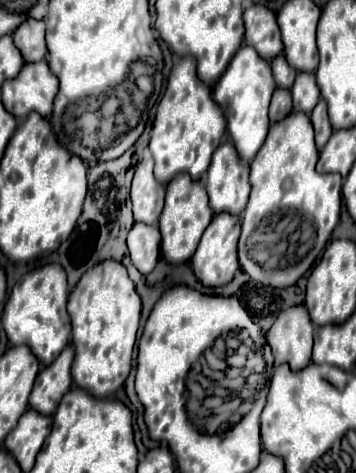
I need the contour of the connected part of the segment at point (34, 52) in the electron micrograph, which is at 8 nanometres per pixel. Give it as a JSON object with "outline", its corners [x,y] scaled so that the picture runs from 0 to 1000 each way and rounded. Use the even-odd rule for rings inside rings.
{"outline":[[[98,40],[70,44],[37,70],[37,87],[42,87],[48,104],[59,108],[70,133],[121,129],[126,116],[132,116],[132,99],[126,99],[126,44],[98,44]]]}

